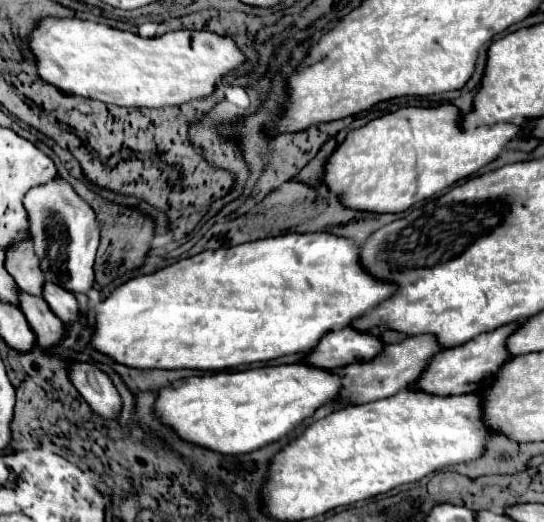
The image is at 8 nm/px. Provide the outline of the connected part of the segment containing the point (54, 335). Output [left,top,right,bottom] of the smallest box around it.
[18,290,64,348]

